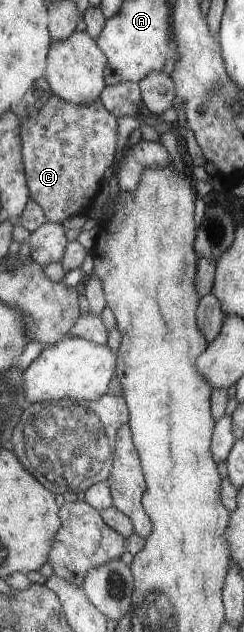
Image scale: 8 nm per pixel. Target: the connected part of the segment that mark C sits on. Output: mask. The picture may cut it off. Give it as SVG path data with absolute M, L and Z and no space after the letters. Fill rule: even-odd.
M59 96L50 98L30 116L20 120L19 134L23 138L23 163L27 189L31 197L42 208L45 220L60 223L76 212L86 212L94 204L94 194L102 182L104 170L112 164L116 152L116 116L99 98L90 105L71 103Z

